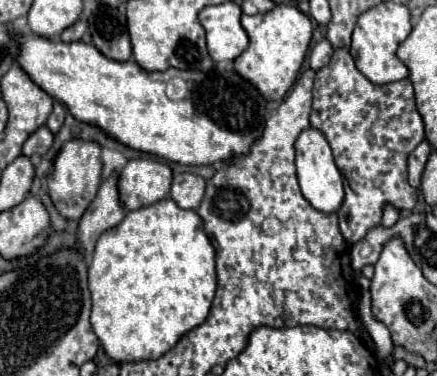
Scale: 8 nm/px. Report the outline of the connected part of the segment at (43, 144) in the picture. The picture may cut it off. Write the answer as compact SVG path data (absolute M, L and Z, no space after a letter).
M43 125L43 127L39 127L39 129L23 143L21 155L25 155L25 157L45 155L51 145L53 145L53 133Z

